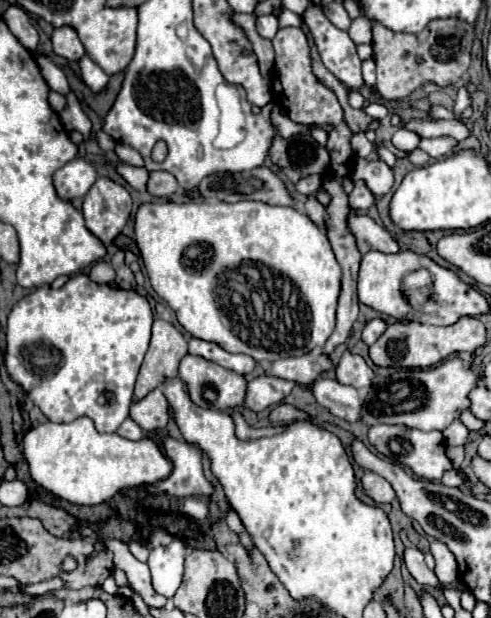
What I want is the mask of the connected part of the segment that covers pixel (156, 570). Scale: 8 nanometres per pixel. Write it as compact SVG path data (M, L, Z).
M171 542L149 554L149 568L155 592L171 598L183 578L183 560L187 546L183 542Z

